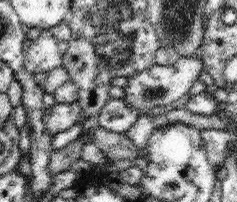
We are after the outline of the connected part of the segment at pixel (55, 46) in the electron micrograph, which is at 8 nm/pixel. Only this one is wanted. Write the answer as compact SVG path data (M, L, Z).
M59 22L51 28L31 27L23 42L24 65L29 72L46 72L63 64L72 32L69 24Z

